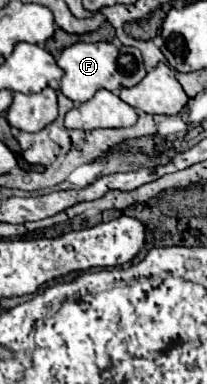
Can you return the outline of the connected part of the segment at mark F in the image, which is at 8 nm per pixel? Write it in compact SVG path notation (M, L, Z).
M105 41L103 43L75 43L63 49L57 63L65 71L65 75L61 77L61 93L69 97L73 103L89 101L99 89L117 93L125 87L139 85L147 75L141 53L133 49L131 55L125 55L113 43L105 43Z

